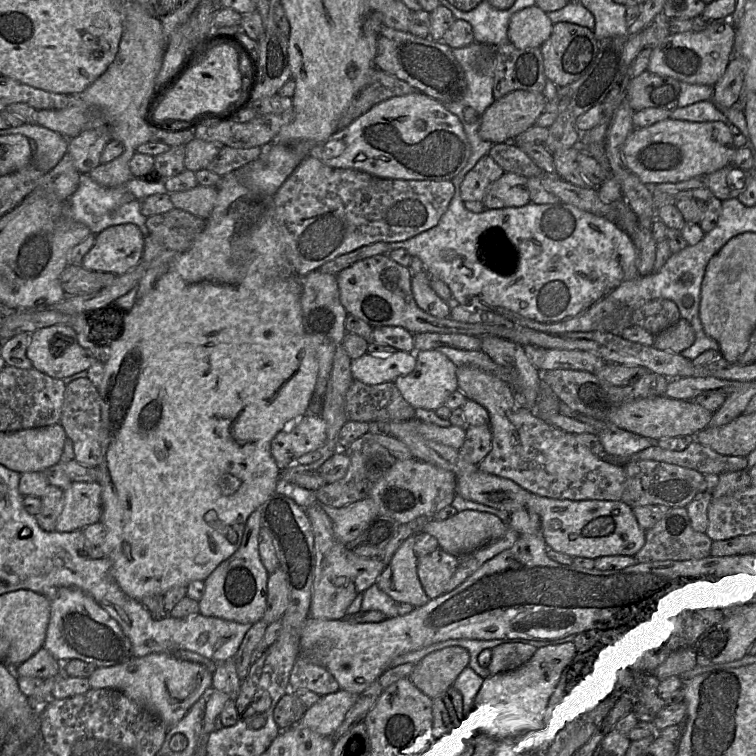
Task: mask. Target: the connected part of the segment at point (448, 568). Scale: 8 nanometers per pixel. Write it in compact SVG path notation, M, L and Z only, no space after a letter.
M439 547L418 558L418 575L432 602L449 594L449 583L458 564L458 556L451 555Z

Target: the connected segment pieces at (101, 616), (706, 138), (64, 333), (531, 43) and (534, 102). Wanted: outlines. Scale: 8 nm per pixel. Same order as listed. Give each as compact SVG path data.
M60 587L48 596L50 616L43 648L60 662L80 659L96 667L114 666L129 661L132 645L119 624L78 587Z
M667 118L651 126L635 128L623 146L628 169L645 185L678 183L693 177L704 177L731 164L737 148L730 128L720 121L690 122Z
M69 323L32 332L26 356L33 368L57 379L86 371L94 358L90 351L80 346Z
M533 5L511 16L508 40L518 49L540 48L551 36L553 26L547 13Z
M513 91L495 100L483 113L479 136L492 144L510 142L534 126L547 103L547 94Z

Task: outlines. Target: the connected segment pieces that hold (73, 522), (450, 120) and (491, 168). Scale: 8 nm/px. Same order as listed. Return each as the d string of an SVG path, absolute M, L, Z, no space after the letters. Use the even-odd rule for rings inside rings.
M73 481L63 490L55 531L70 532L100 521L102 488L98 482Z
M421 92L382 101L347 127L336 131L310 150L310 156L331 168L351 168L383 179L446 181L465 166L471 146L459 118L441 102Z
M488 154L481 157L459 186L461 199L464 202L482 201L487 186L504 173Z

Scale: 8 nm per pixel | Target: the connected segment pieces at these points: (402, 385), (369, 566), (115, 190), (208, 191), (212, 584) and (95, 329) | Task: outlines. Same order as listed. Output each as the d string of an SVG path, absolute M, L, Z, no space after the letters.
M437 350L416 352L416 366L406 375L395 379L395 386L413 407L435 411L445 405L447 398L458 390L457 366Z
M319 503L308 506L306 513L314 534L315 570L312 584L310 617L323 620L342 620L358 595L377 584L386 564L380 559L360 558L339 543L333 533L332 521Z
M81 174L78 187L72 196L65 202L63 216L74 222L86 225L94 235L104 229L126 223L135 224L143 236L147 236L145 226L146 217L140 213L140 203L148 196L168 193L164 186L164 179L156 183L148 182L144 178L135 178L115 186L104 187L93 181L88 174Z
M200 186L170 194L174 208L181 209L206 220L211 214L217 200L216 187Z
M257 509L247 519L241 544L237 551L220 563L204 580L204 593L198 601L199 614L252 625L262 620L267 606L269 573L259 555L260 529L261 516Z
M114 304L87 312L89 340L95 345L108 347L121 334L126 312Z

